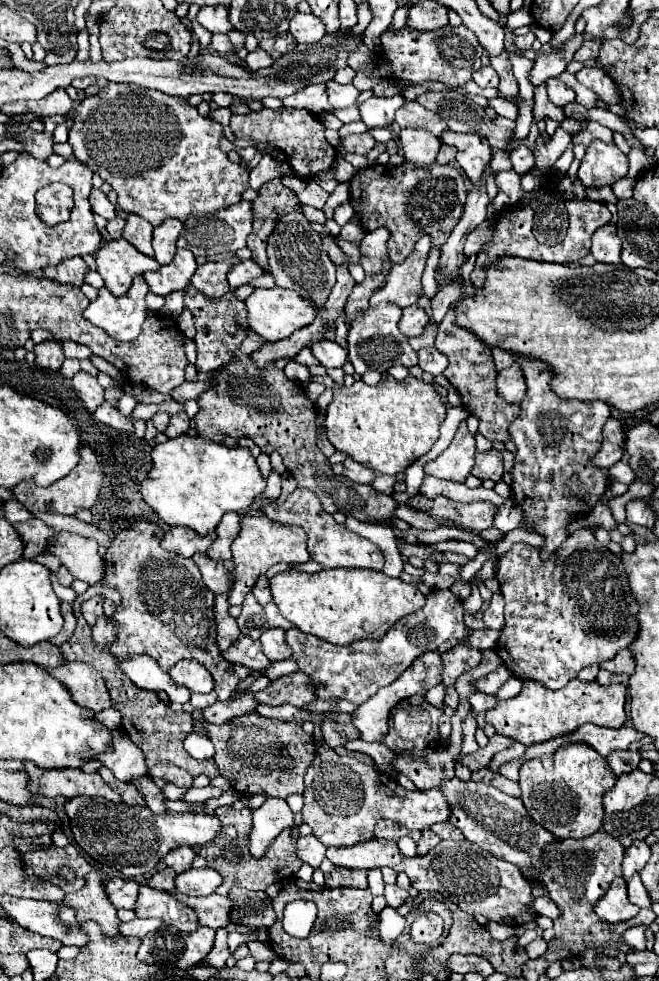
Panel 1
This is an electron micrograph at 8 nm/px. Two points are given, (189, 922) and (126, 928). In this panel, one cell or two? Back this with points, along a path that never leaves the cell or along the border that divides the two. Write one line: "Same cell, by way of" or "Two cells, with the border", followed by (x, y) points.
Two cells, with the border (137, 918), (157, 918), (158, 920), (164, 922), (164, 924)

